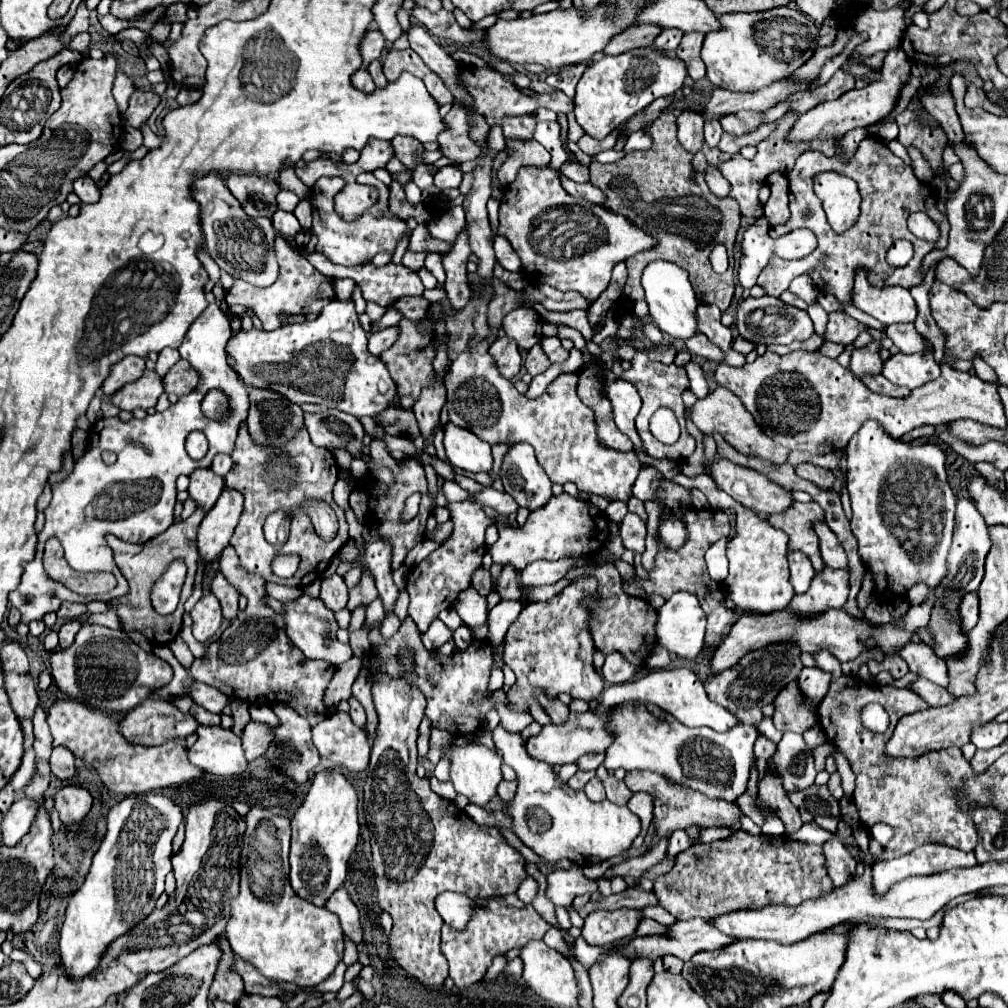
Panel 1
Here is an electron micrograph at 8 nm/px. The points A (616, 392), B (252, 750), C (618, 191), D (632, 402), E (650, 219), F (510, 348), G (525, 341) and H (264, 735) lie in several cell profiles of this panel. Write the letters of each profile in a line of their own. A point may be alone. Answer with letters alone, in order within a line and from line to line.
A D
B H
C E
F
G

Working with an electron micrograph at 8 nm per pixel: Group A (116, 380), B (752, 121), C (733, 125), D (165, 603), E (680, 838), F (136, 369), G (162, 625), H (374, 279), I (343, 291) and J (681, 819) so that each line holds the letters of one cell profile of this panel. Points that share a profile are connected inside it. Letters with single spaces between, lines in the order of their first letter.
A F
B C
D
E
G
H
I
J

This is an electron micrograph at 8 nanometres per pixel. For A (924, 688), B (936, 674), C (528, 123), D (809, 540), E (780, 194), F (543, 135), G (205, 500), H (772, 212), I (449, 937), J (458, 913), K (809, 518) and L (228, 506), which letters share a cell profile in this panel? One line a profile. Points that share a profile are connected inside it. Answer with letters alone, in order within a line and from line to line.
A
B
C
D K
E H
F
G
I
J
L

